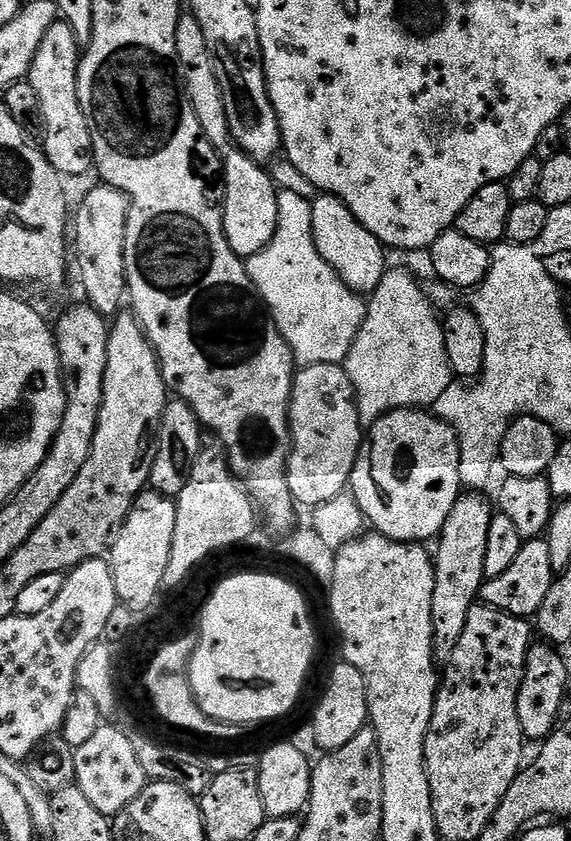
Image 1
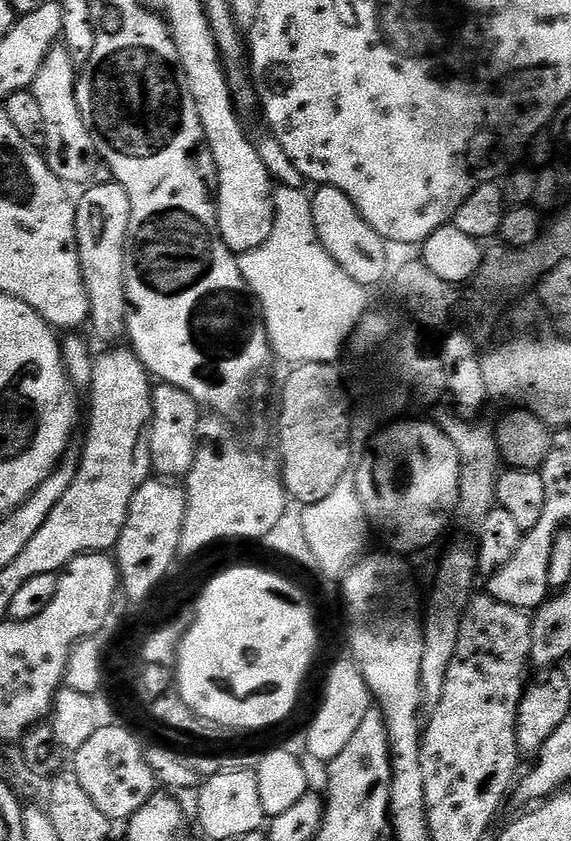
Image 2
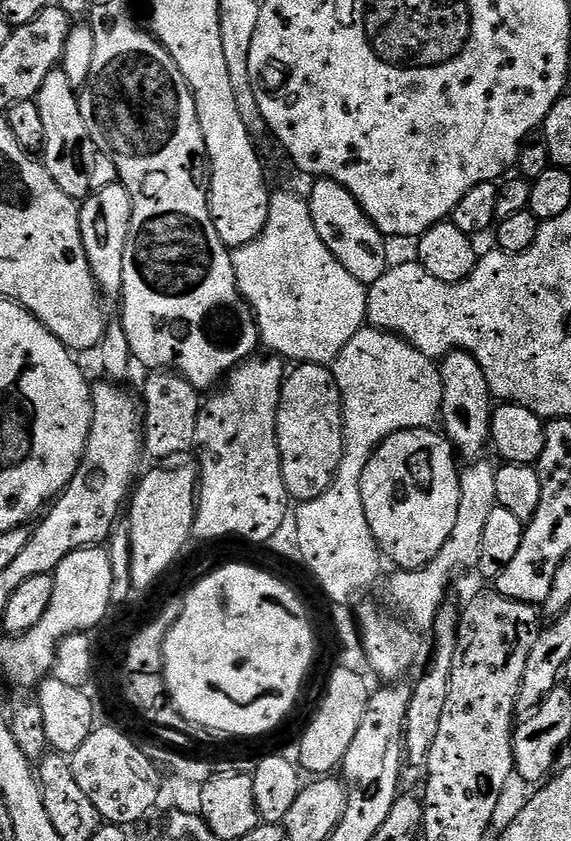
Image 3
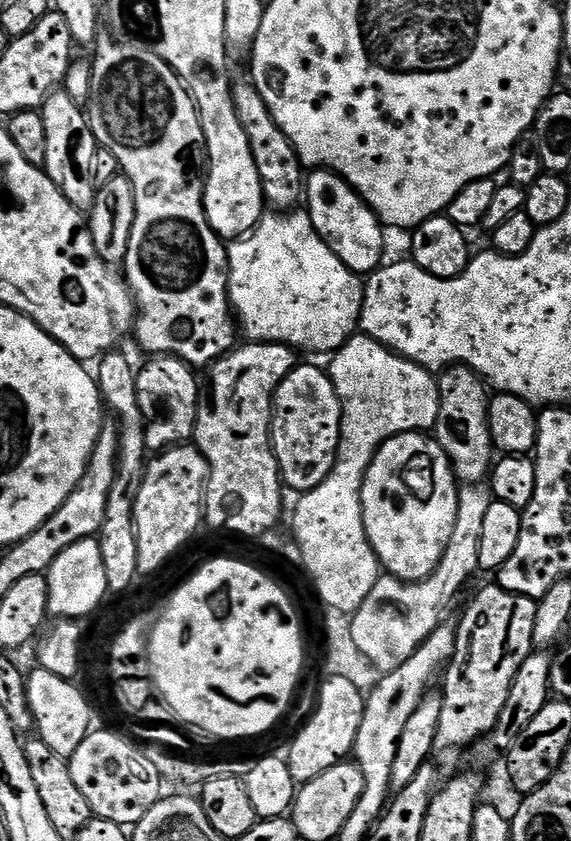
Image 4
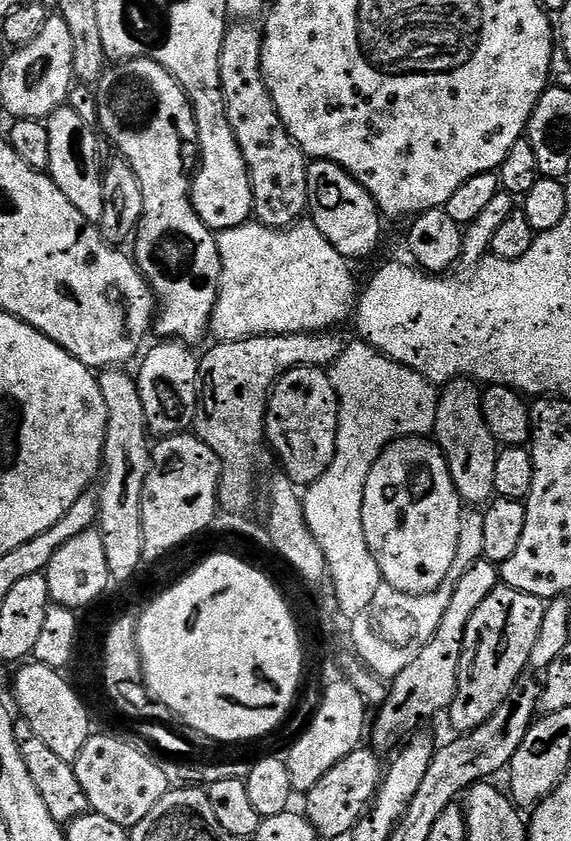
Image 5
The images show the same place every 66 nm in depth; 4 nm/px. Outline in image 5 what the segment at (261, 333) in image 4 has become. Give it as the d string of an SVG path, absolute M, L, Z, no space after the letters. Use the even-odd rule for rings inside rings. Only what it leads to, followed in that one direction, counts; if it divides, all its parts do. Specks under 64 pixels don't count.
M301 219L299 222L290 225L289 228L267 228L265 224L259 222L234 226L216 236L216 245L222 262L222 274L220 275L220 293L216 296L216 309L212 315L210 332L213 337L216 335L217 341L247 340L250 336L297 336L303 332L309 334L327 332L339 329L339 324L347 316L349 319L353 315L358 299L358 284L356 288L356 280L352 277L353 265L345 260L342 254L338 254L338 250L334 250L334 246L330 246L330 242L326 242L326 238L322 238L322 230L318 230L318 226L314 226L311 219Z

